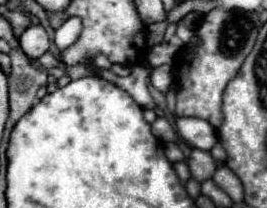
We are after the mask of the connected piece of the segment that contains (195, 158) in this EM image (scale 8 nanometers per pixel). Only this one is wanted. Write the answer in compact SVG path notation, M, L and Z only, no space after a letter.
M193 149L187 163L189 163L191 175L193 175L199 183L211 179L211 177L215 175L215 169L217 169L217 163L215 163L215 159L211 157L211 153L209 153L209 151L201 151L201 149Z

